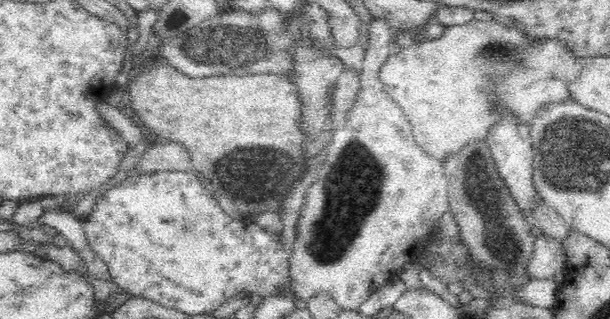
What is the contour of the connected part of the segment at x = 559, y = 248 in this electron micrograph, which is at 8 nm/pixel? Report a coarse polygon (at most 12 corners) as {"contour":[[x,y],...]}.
{"contour":[[535,240],[527,276],[551,280],[566,267],[562,242]]}

